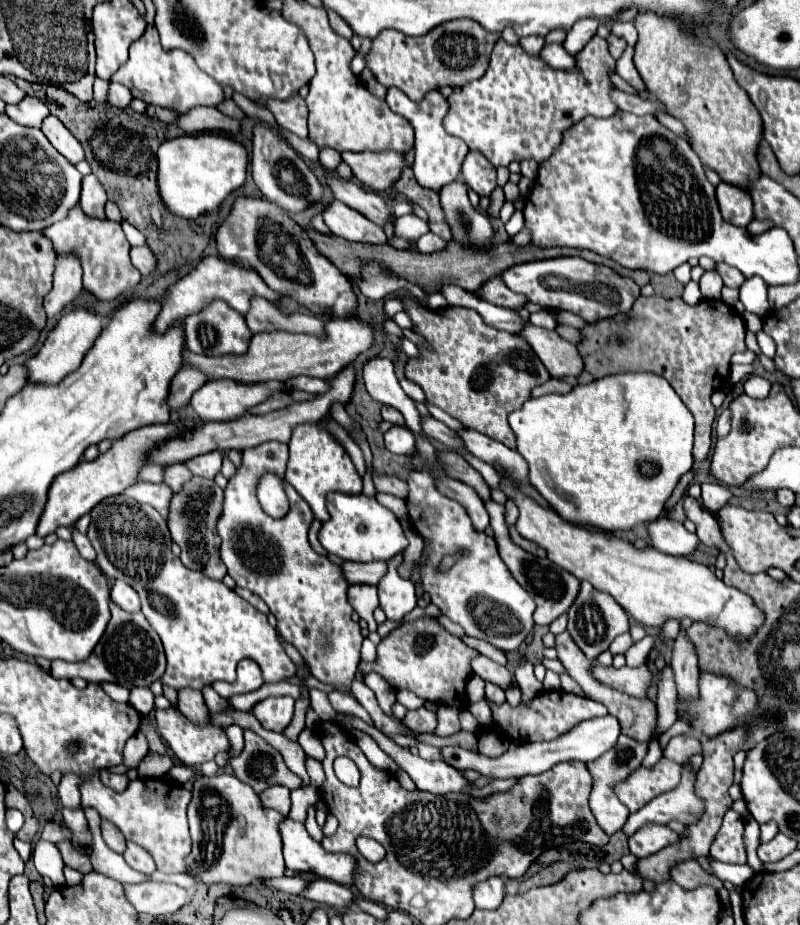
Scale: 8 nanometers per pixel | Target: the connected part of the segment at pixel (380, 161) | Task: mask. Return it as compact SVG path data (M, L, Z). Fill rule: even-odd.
M344 151L342 161L350 165L354 177L362 185L378 193L390 189L392 181L396 181L396 177L400 177L400 171L404 169L404 155L396 151L384 151L384 153Z

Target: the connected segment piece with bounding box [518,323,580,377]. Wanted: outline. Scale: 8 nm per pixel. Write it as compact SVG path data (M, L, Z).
M524 323L518 335L528 341L552 377L580 375L580 355L576 353L576 347L564 341L556 331Z

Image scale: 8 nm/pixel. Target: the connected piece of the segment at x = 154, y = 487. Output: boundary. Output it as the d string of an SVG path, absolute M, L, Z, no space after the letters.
M134 483L124 493L140 503L152 505L156 511L162 513L162 517L166 517L170 497L172 497L172 489L168 489L168 485L164 485L164 483Z

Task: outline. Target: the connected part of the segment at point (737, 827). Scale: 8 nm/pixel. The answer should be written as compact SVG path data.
M728 809L725 813L724 823L712 841L710 857L724 863L746 863L746 851L742 843L742 817L738 817L736 811Z

